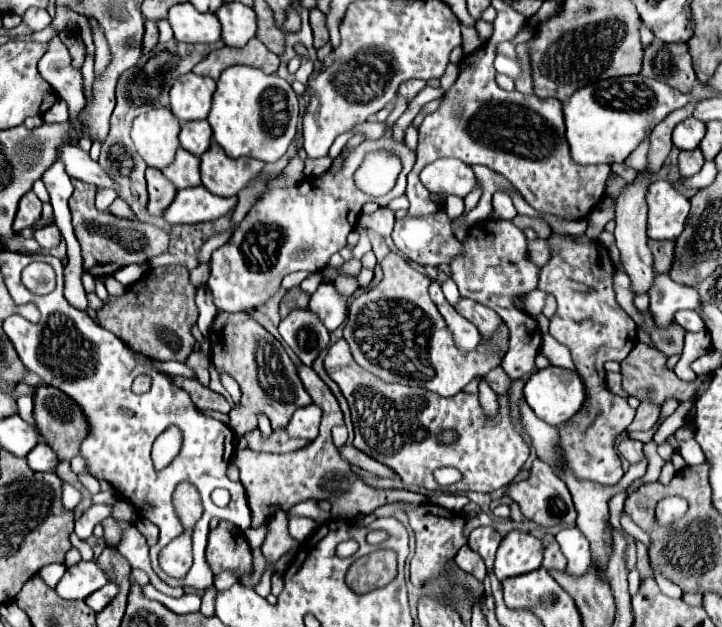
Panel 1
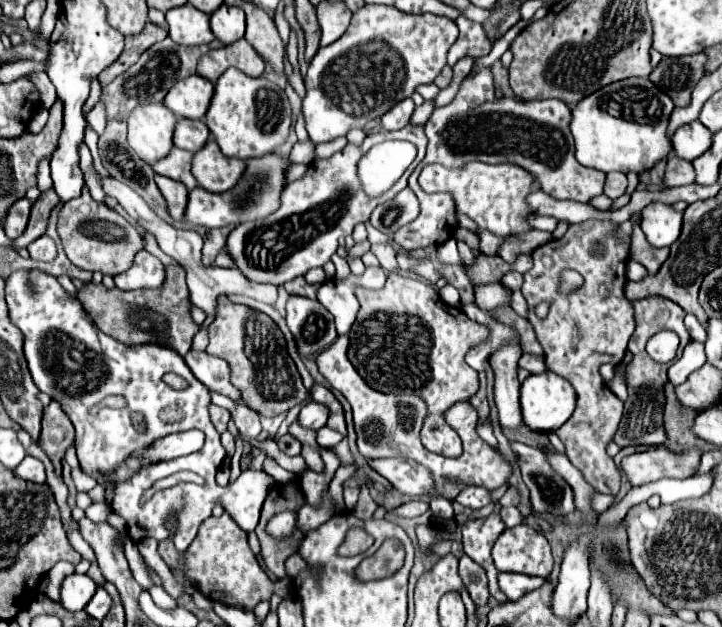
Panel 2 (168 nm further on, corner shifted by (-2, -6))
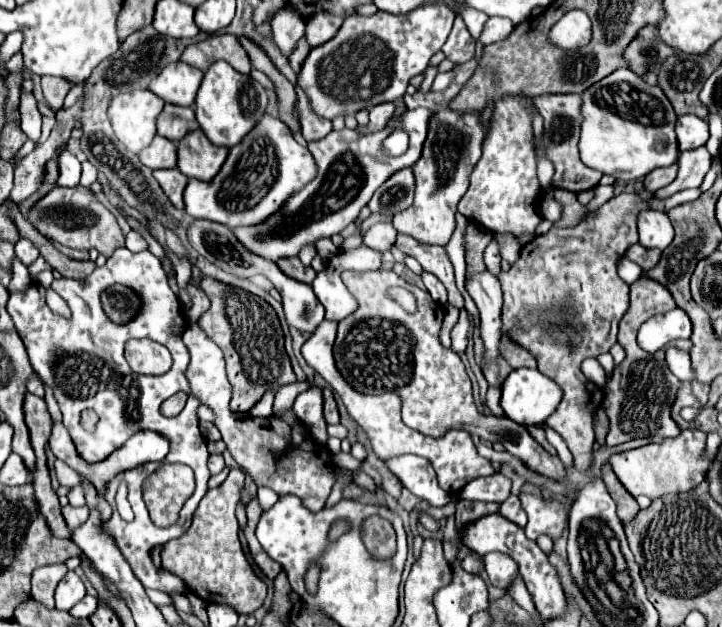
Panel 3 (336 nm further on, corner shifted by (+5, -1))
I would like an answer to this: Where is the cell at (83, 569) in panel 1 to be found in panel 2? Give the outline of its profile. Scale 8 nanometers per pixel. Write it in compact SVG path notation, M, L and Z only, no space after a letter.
M70 575L64 579L62 583L62 599L60 603L68 609L68 611L82 611L88 601L92 599L96 591L96 583L88 577L88 575Z

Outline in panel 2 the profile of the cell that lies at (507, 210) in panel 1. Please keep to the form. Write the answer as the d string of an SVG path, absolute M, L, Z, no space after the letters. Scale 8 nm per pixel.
M530 215L528 217L528 223L534 227L534 229L540 229L540 231L554 231L556 225L558 225L558 219L554 217L542 217L542 215Z

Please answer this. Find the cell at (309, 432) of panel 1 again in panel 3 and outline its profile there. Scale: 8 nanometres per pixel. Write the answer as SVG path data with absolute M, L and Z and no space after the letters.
M313 386L307 392L299 394L295 404L293 404L293 412L295 416L307 424L311 428L313 440L317 444L325 444L327 442L327 432L325 432L325 420L323 420L323 396L321 396L321 388Z

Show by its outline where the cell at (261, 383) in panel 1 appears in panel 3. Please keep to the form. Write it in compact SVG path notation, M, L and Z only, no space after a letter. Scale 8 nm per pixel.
M203 276L201 288L211 300L211 308L199 318L203 332L223 350L227 362L227 376L233 384L231 410L249 412L267 392L277 392L285 384L295 382L289 356L283 348L283 330L275 310L255 294L221 284Z

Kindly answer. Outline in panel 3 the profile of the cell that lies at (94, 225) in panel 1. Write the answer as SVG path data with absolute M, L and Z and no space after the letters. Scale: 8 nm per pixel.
M55 186L45 198L41 198L29 216L31 224L47 238L53 238L55 242L89 252L95 248L99 254L109 258L117 248L125 246L125 234L121 226L117 224L117 218L93 196L89 188L75 186L75 188L59 188Z

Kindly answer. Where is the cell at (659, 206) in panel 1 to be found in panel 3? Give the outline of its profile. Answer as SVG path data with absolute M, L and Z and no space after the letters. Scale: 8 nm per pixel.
M643 210L639 214L639 244L645 248L665 250L673 240L673 226L665 212Z

